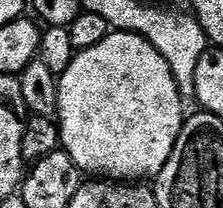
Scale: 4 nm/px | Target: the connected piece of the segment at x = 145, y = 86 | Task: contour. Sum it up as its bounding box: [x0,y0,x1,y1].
[57,31,187,185]

